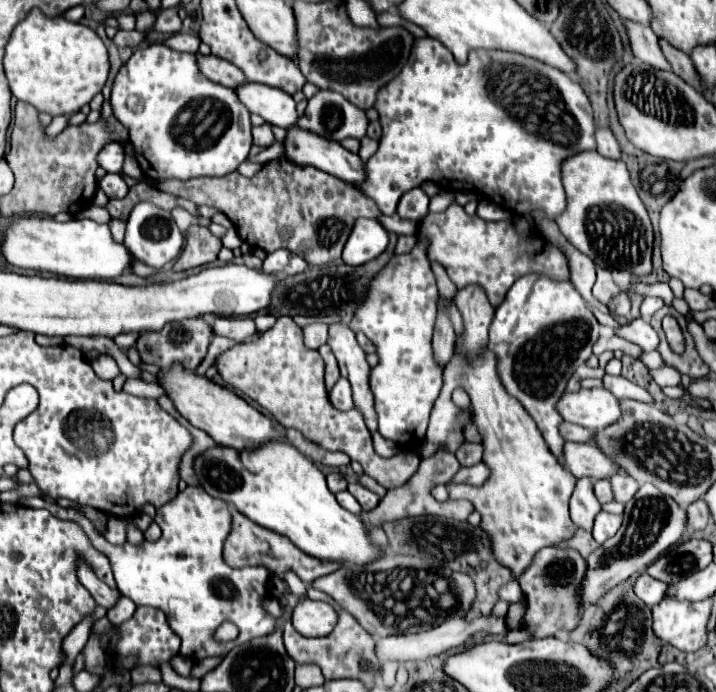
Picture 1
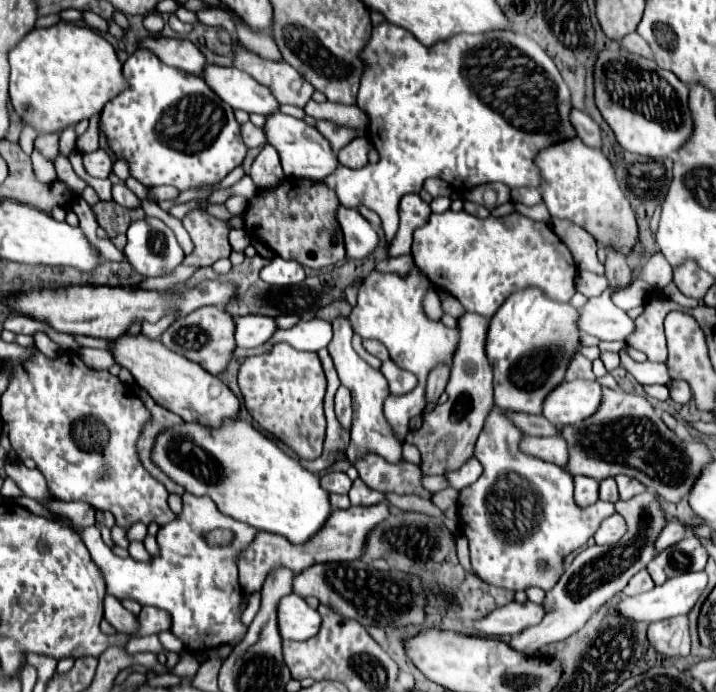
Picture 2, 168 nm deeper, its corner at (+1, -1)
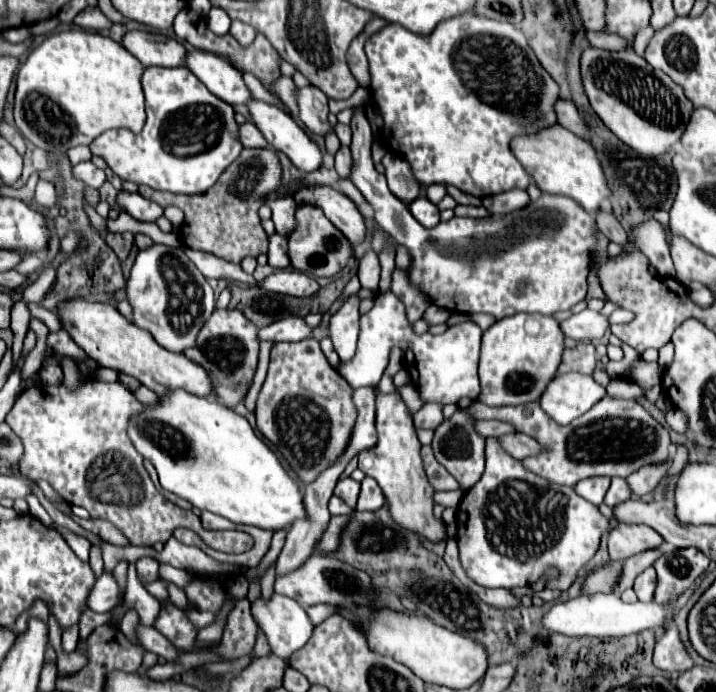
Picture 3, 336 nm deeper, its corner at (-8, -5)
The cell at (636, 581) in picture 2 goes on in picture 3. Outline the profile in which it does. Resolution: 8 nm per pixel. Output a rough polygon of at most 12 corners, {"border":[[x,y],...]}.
{"border":[[648,567],[636,577],[634,591],[640,601],[652,601],[656,571]]}

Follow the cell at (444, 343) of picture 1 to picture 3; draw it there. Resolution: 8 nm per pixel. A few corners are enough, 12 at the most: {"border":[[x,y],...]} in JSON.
{"border":[[426,403],[414,415],[416,429],[436,429],[444,421],[440,403]]}

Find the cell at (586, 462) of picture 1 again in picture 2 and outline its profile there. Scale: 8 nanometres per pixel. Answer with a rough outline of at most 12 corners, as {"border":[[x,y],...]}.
{"border":[[523,437],[523,451],[559,467],[569,463],[563,437]]}

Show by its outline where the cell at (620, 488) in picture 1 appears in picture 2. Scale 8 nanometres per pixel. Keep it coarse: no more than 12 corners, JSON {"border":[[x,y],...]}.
{"border":[[617,475],[615,481],[619,485],[619,497],[631,499],[645,491],[639,481]]}

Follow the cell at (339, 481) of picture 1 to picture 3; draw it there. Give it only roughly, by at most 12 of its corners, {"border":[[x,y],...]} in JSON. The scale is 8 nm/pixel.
{"border":[[340,479],[334,495],[346,501],[352,509],[360,493],[360,483]]}

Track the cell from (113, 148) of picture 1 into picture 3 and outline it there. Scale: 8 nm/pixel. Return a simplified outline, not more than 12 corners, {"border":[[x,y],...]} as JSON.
{"border":[[92,161],[72,167],[72,175],[98,189],[106,175]]}

